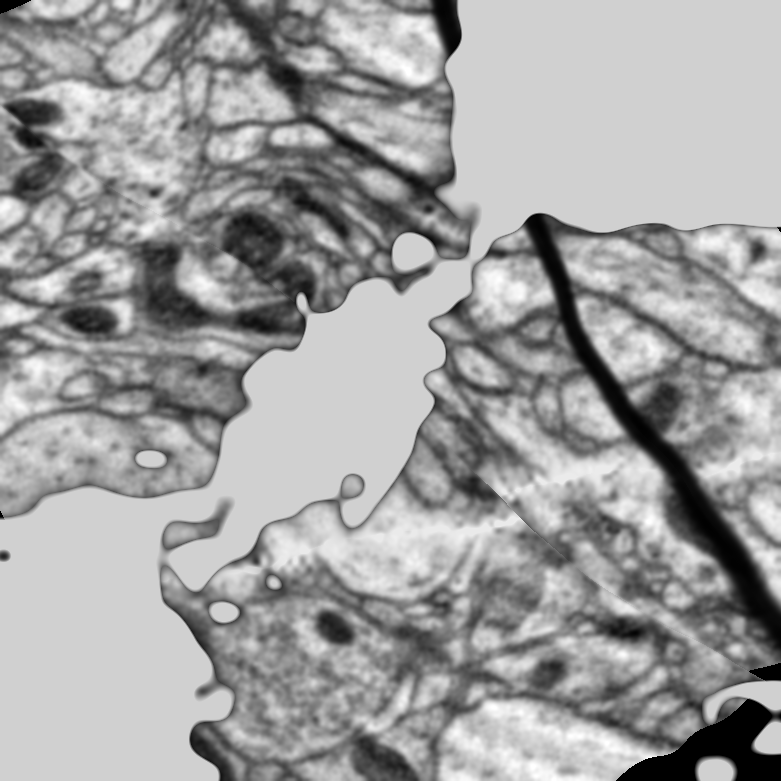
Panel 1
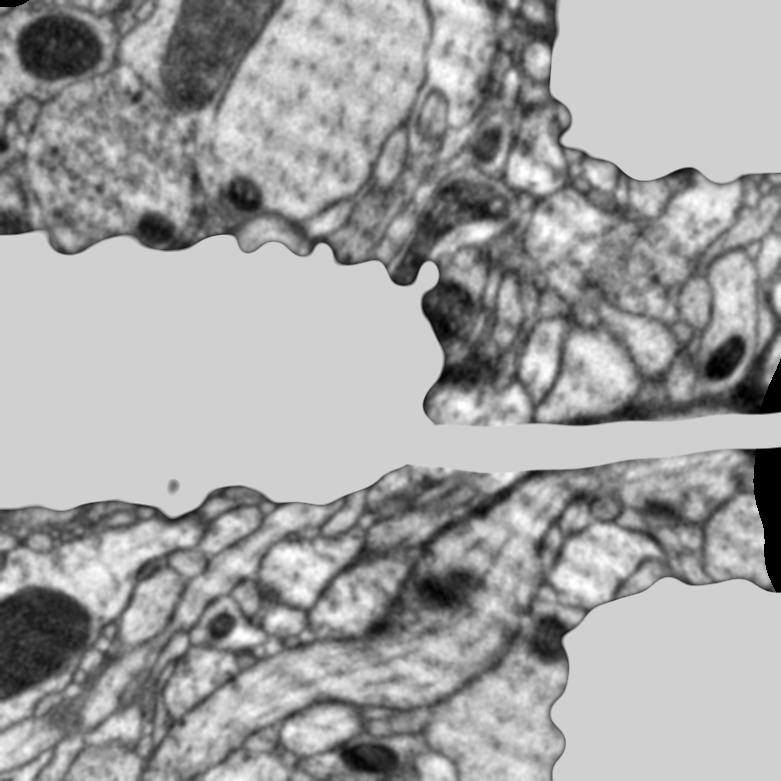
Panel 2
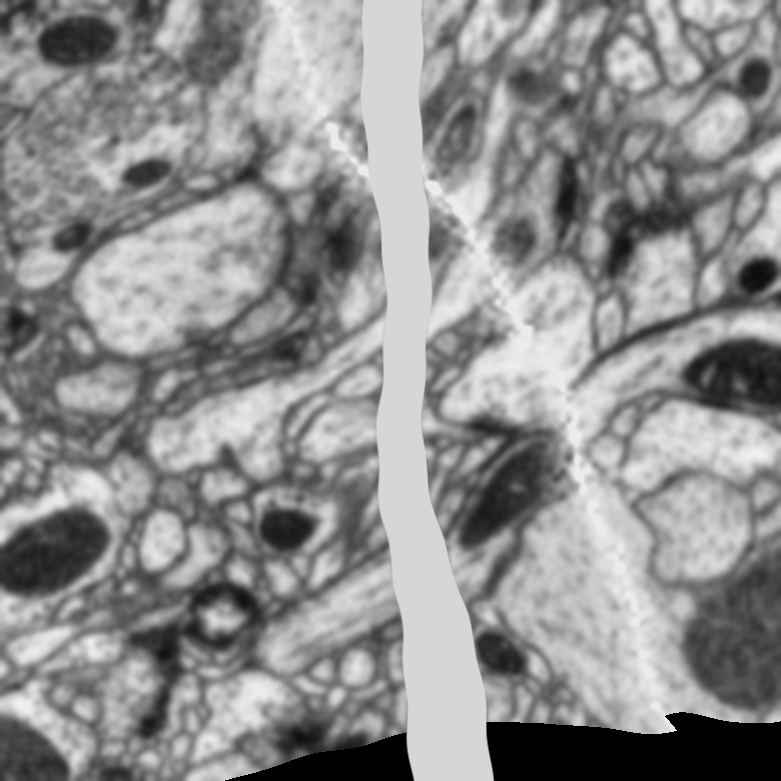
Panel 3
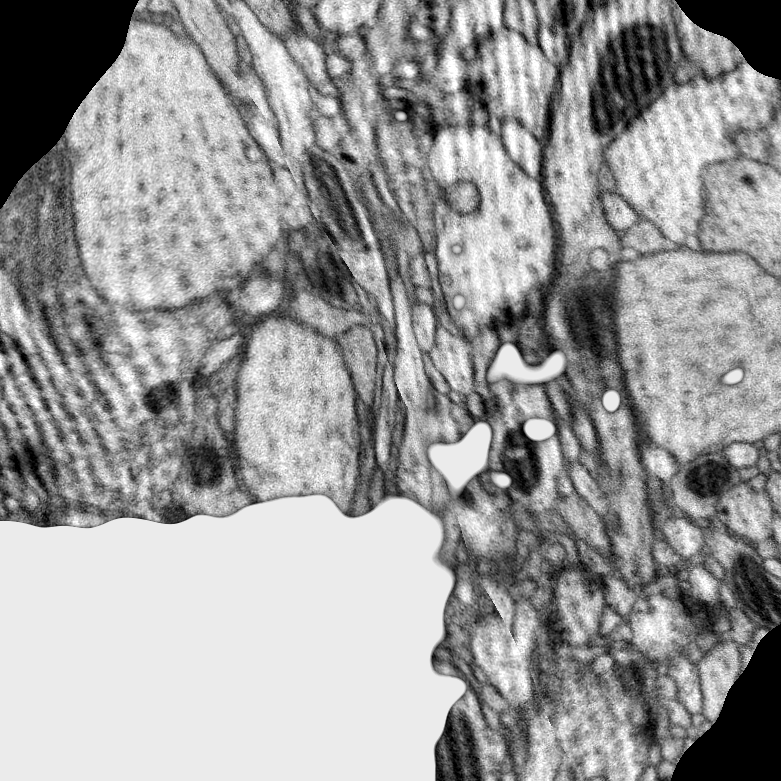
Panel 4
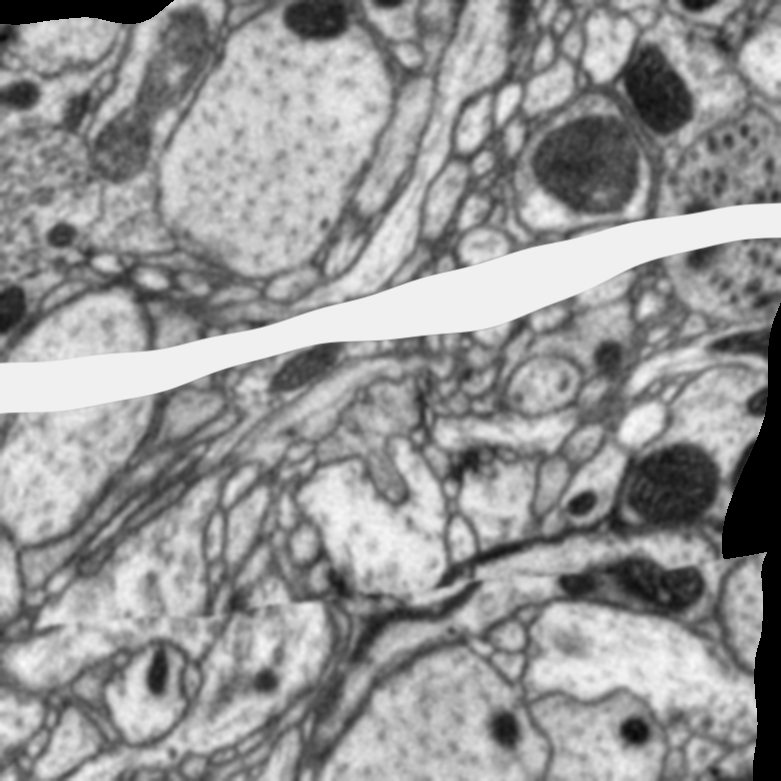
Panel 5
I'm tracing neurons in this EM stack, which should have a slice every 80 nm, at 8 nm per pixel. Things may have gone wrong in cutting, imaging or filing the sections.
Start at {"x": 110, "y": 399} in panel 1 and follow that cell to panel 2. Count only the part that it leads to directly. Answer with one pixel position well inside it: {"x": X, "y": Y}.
{"x": 394, "y": 154}

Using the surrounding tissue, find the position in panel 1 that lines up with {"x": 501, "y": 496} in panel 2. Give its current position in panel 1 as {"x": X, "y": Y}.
{"x": 345, "y": 138}

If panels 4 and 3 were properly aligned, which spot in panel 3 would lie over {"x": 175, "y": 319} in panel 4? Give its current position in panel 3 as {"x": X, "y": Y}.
{"x": 244, "y": 121}

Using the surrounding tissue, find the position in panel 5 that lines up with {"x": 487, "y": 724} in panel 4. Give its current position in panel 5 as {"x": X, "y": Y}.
{"x": 19, "y": 755}

